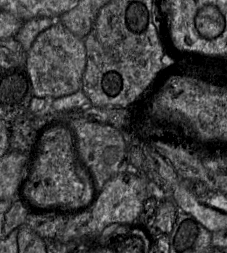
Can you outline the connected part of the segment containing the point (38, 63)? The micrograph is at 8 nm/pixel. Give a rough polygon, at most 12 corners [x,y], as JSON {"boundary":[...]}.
{"boundary":[[58,20],[27,52],[33,96],[81,89],[84,40]]}

